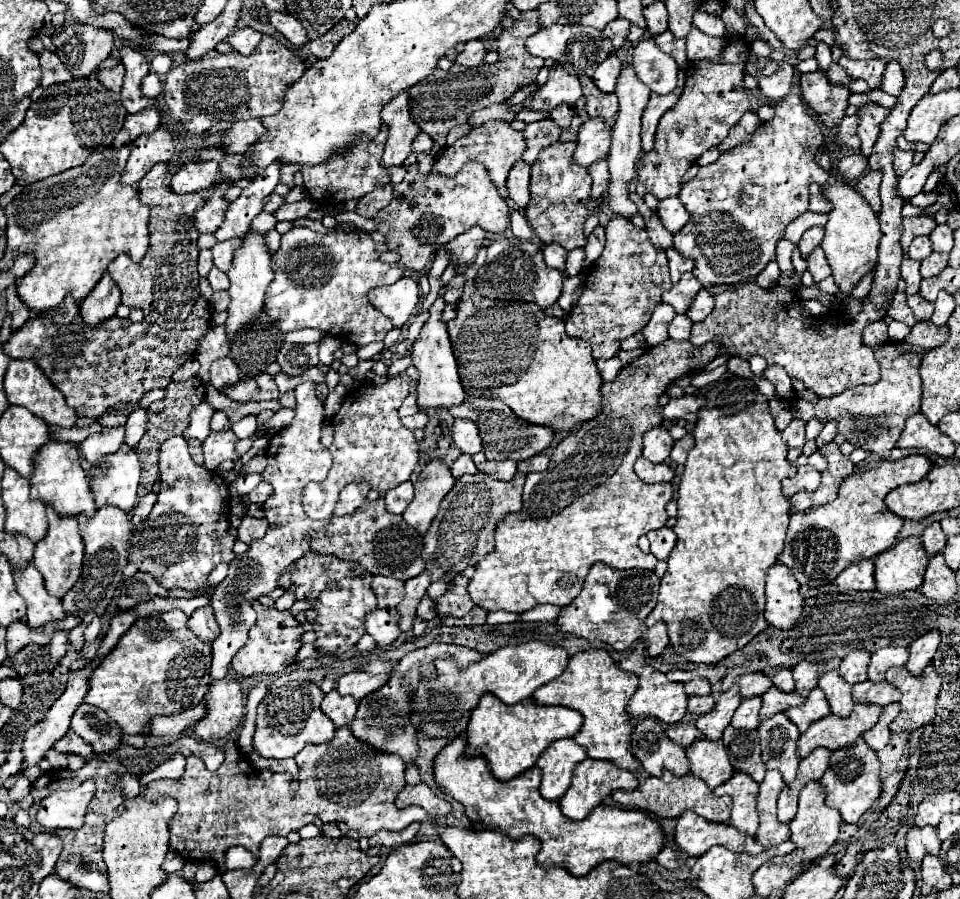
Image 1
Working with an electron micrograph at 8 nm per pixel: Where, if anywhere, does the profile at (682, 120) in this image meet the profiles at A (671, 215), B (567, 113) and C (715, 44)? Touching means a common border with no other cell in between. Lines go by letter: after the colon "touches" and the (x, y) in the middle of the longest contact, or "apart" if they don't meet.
A: touches (668, 197)
B: apart
C: touches (712, 60)

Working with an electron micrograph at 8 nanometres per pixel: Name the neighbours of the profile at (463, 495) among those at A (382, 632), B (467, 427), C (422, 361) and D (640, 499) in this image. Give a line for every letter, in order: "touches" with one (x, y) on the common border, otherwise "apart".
A: touches (400, 619)
B: apart
C: apart
D: touches (503, 517)

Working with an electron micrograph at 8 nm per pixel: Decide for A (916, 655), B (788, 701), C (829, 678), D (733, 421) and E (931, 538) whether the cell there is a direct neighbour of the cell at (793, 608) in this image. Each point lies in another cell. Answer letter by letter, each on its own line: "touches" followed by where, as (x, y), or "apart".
A: apart
B: apart
C: apart
D: touches (765, 594)
E: apart

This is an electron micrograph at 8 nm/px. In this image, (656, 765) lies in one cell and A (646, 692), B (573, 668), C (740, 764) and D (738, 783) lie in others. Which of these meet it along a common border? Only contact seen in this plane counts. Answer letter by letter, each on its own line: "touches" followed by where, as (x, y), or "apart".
A: touches (652, 717)
B: touches (631, 750)
C: apart
D: apart

